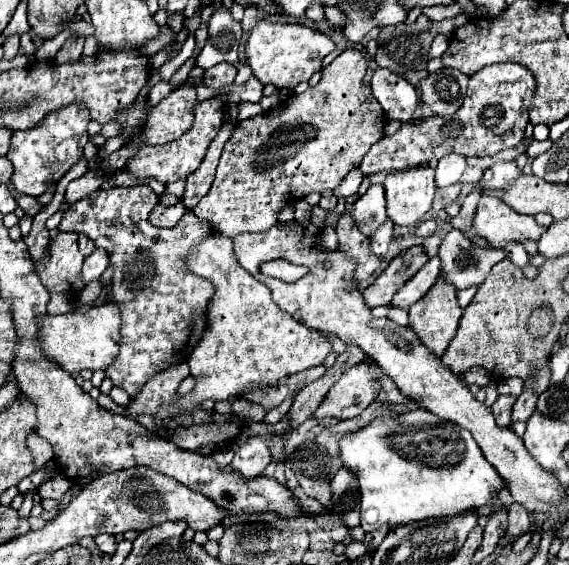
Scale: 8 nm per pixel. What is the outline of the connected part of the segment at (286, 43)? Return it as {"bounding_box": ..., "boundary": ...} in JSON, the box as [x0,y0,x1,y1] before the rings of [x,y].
{"bounding_box":[247,21,333,89],"boundary":[[[259,21],[247,41],[247,63],[263,85],[273,83],[277,89],[295,89],[301,81],[309,81],[313,73],[321,71],[323,57],[333,49],[331,37],[313,27]]]}

